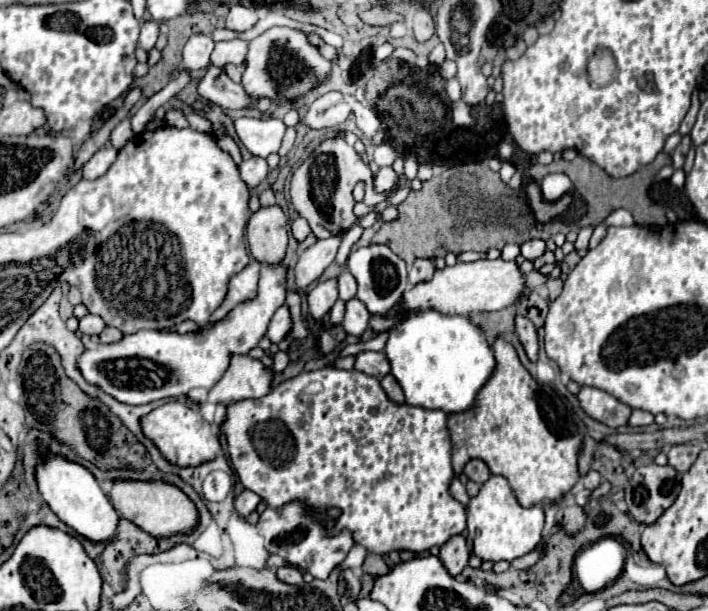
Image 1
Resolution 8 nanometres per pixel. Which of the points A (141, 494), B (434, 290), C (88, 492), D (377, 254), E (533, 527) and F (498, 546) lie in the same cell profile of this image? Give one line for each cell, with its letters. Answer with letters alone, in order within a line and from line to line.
A
B
C
D
E F

